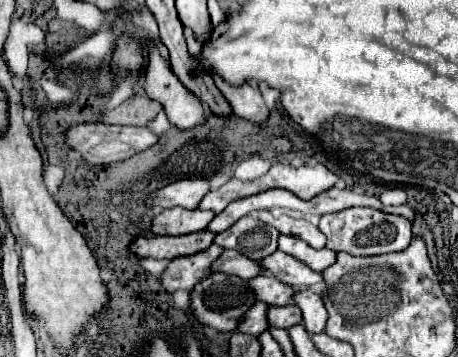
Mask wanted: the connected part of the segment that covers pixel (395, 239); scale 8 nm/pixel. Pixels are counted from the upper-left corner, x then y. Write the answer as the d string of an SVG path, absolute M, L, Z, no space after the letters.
M346 208L342 212L324 214L318 228L326 234L326 248L334 252L348 252L352 256L374 256L386 252L400 252L412 240L412 224L396 214L384 214L372 208Z

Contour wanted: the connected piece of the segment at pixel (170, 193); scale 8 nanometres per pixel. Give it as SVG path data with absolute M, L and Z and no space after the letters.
M184 178L184 180L172 182L164 188L154 190L148 196L146 206L150 206L150 208L180 206L180 208L186 208L186 210L194 210L206 192L208 192L208 180L204 180L204 178Z

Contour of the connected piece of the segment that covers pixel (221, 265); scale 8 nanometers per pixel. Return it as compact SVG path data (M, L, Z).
M224 250L222 256L218 256L218 260L212 264L210 270L230 274L230 276L238 276L242 280L250 280L262 272L258 262L248 260L246 256L238 254L236 250Z

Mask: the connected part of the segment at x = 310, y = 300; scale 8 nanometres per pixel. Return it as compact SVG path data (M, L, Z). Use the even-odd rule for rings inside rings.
M310 288L298 290L292 296L292 302L302 310L302 322L308 334L322 332L326 326L326 308L318 294L314 294Z

